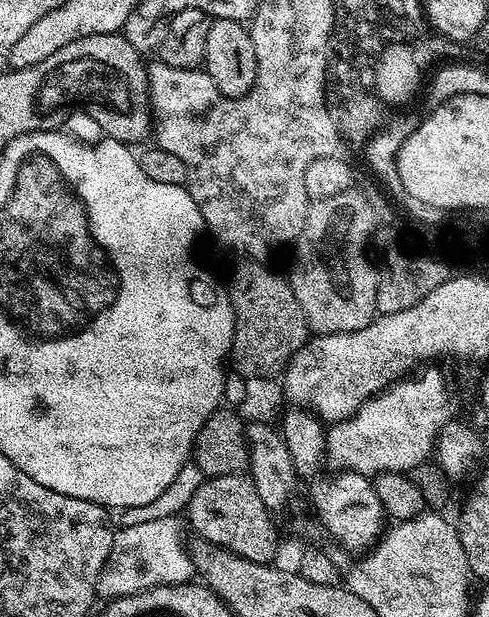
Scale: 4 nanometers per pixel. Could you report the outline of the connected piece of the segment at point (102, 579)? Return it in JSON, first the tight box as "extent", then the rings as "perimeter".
{"extent":[97,516,195,601],"perimeter":[[[181,516],[119,528],[113,534],[107,563],[99,573],[97,598],[109,601],[158,586],[187,584],[195,576],[195,569],[189,557],[184,529],[186,525]]]}

